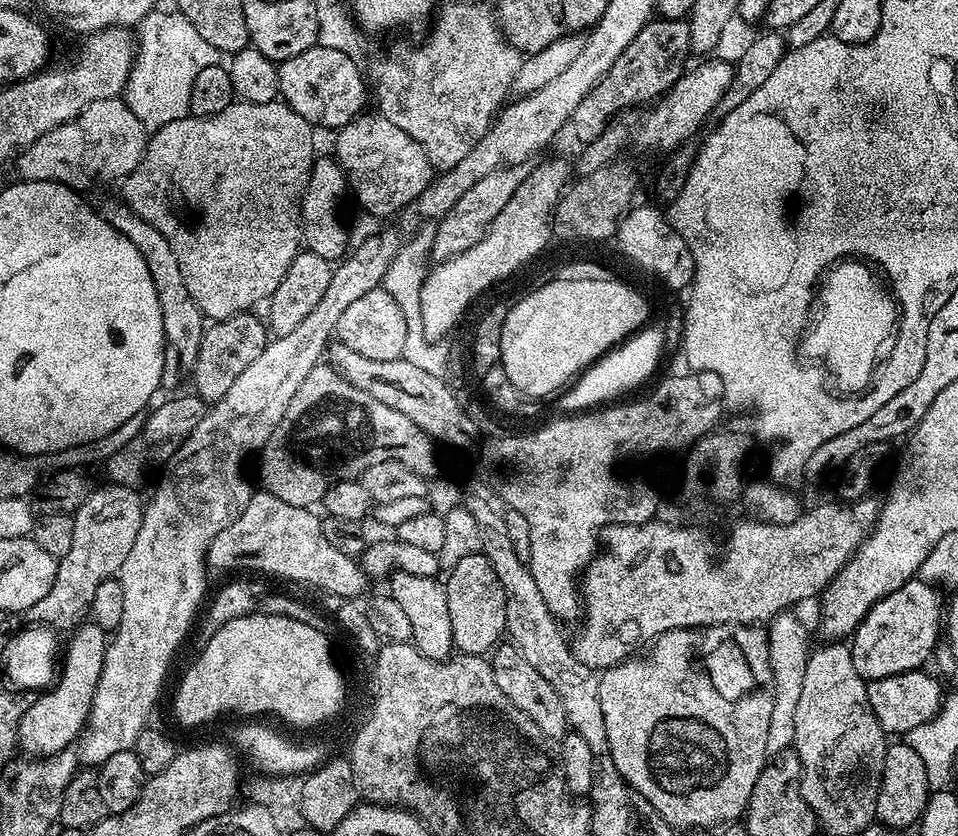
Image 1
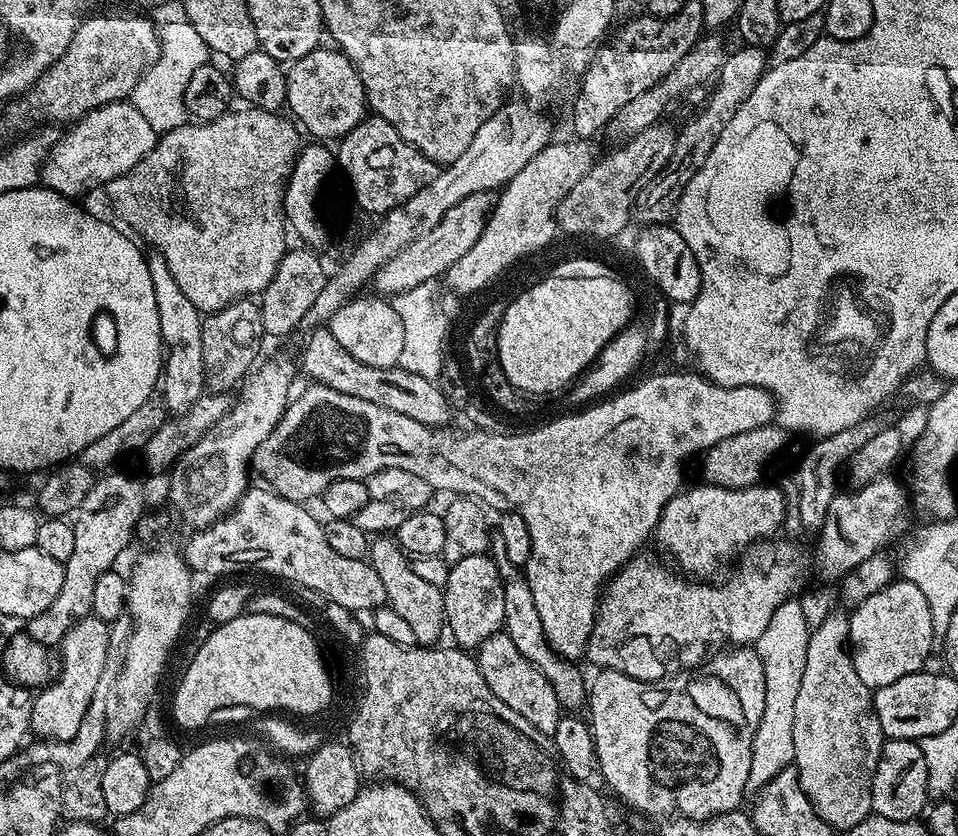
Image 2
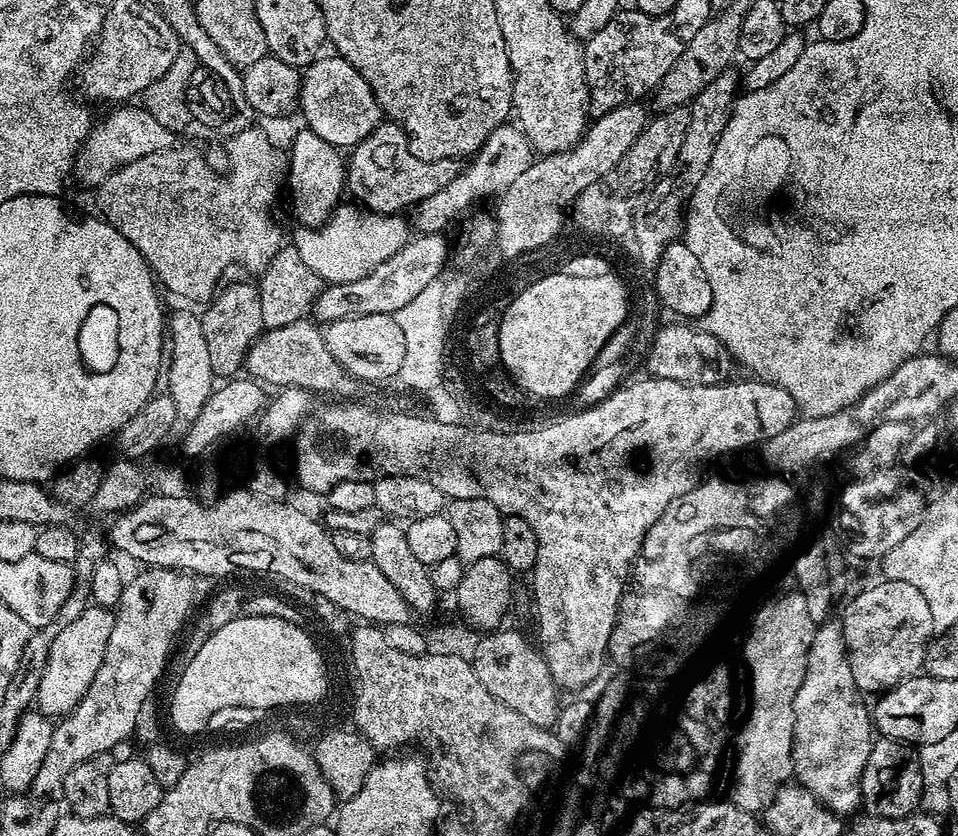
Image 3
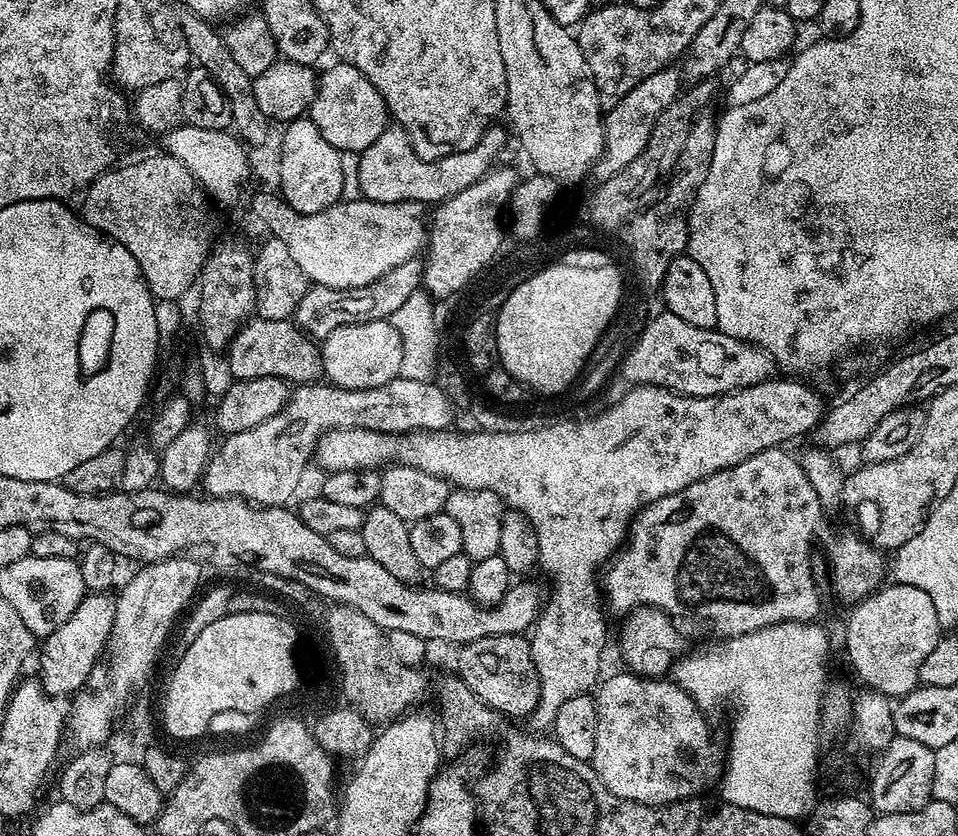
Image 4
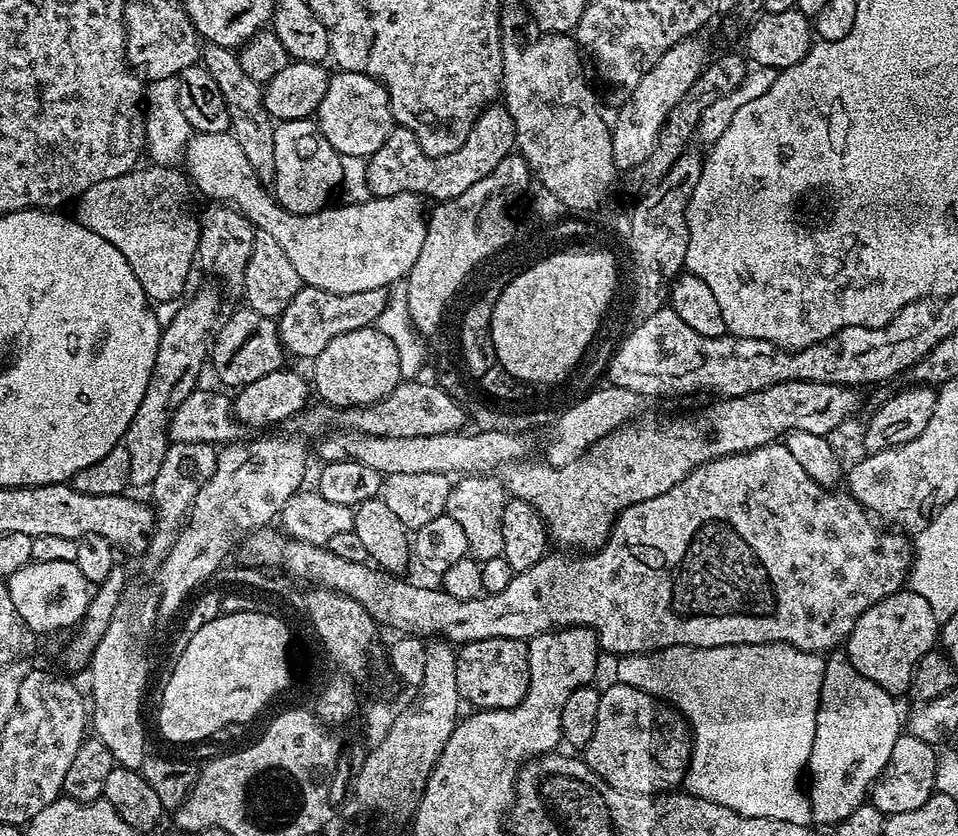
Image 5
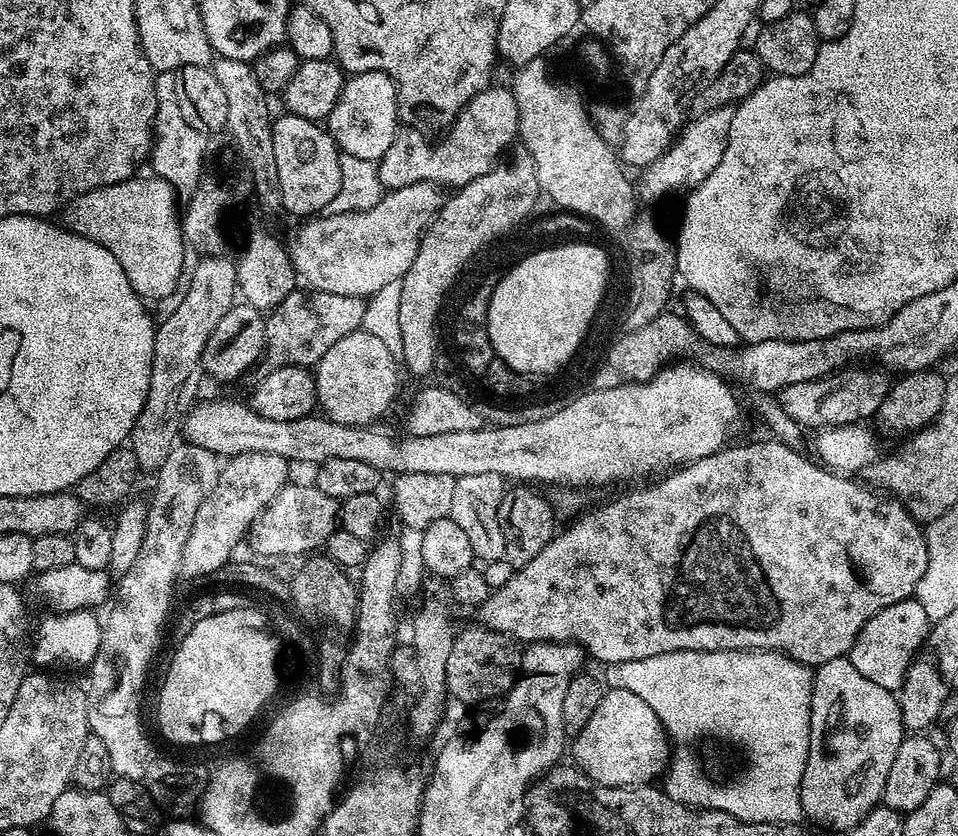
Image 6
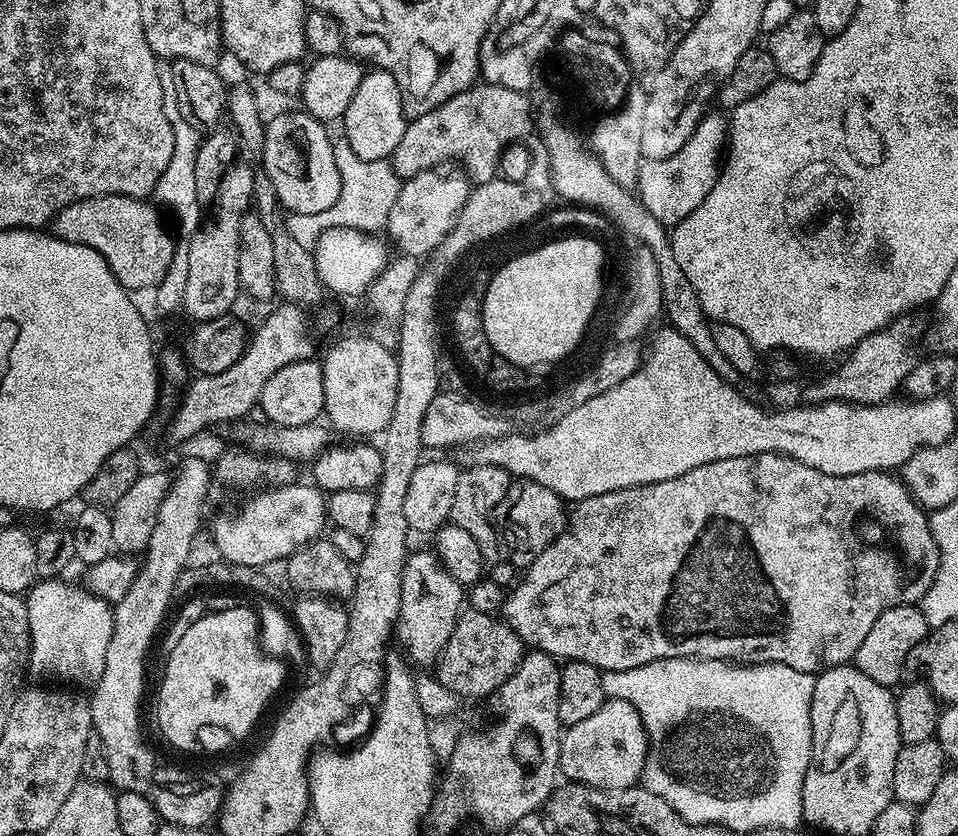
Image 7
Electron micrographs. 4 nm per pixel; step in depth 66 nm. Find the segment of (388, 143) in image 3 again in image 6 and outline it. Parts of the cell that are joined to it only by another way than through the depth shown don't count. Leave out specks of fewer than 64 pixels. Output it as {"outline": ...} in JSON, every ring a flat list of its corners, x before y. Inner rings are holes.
{"outline":[[489,86,461,110,452,121,448,132,441,140,427,140,421,129,404,126,399,129,390,142,390,150,382,154,376,169,380,184,385,190,414,186,415,184,435,184,444,190,455,190,482,178,491,168,496,167,504,147,519,137,519,110,511,87]]}

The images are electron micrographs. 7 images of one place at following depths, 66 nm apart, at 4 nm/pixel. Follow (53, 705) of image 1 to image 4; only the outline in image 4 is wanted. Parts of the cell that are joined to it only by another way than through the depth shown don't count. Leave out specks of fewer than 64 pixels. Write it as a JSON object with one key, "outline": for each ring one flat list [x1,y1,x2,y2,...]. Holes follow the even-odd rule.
{"outline":[[88,592,78,610,74,610,74,614,70,614,70,618,66,618,66,622,62,622,58,630,54,630,54,634,43,637,44,649,40,652,38,680,45,691,54,696,68,698,89,683,93,675,92,667,96,663,99,665,105,655,108,635,114,626,115,609,115,595,107,592]]}

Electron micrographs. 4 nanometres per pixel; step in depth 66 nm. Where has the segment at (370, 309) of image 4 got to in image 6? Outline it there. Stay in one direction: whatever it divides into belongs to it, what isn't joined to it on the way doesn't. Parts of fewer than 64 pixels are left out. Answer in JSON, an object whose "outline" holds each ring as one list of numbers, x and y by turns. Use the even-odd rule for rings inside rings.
{"outline":[[300,290,293,291,284,298,278,306,267,313,265,319,265,340,262,359,258,368,261,373,273,372,284,364,298,366,299,368,312,368,321,360,323,354,330,350,339,339,350,333,359,331,363,327,365,306,367,301,361,296,350,296,330,294,329,292,318,292,310,290,300,293]]}

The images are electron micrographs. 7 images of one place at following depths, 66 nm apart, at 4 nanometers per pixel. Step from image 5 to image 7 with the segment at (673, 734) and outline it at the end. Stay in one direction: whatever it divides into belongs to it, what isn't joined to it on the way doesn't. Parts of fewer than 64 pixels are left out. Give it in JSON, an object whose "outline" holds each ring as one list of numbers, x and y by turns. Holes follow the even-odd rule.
{"outline":[[605,699,595,714,582,722,574,722,563,729,560,737,560,772,565,781,600,788,603,792,633,787,644,775,644,763,648,760,648,735,642,726,642,718,634,706,625,700]]}

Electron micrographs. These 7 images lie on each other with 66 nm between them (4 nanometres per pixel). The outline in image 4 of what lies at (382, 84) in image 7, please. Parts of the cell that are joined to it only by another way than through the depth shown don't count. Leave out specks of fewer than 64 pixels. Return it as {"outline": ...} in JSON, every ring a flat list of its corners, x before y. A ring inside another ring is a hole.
{"outline":[[336,62,333,68,321,71,318,76,316,93,310,109,314,126,341,154,359,154,378,139,384,128,389,127,390,113,382,94,374,90,370,78,352,64]]}

